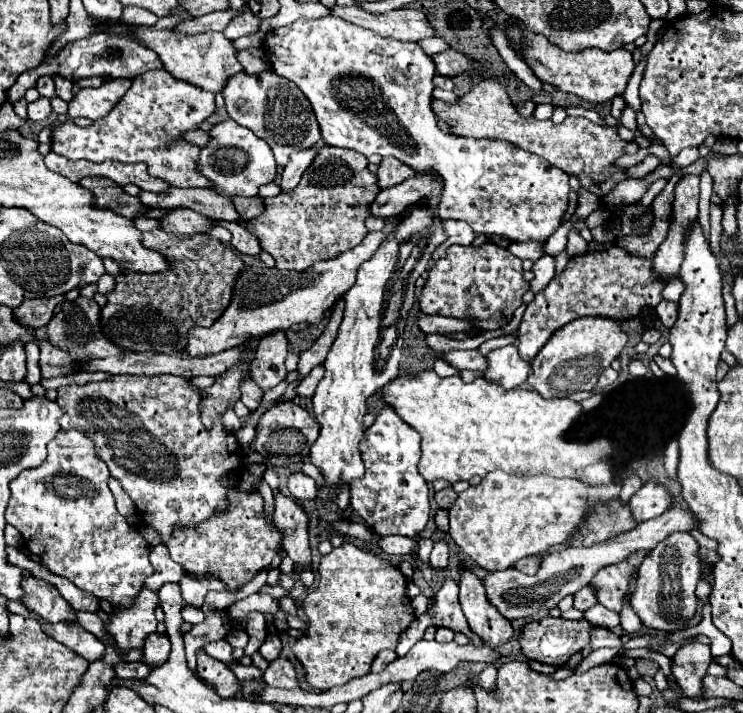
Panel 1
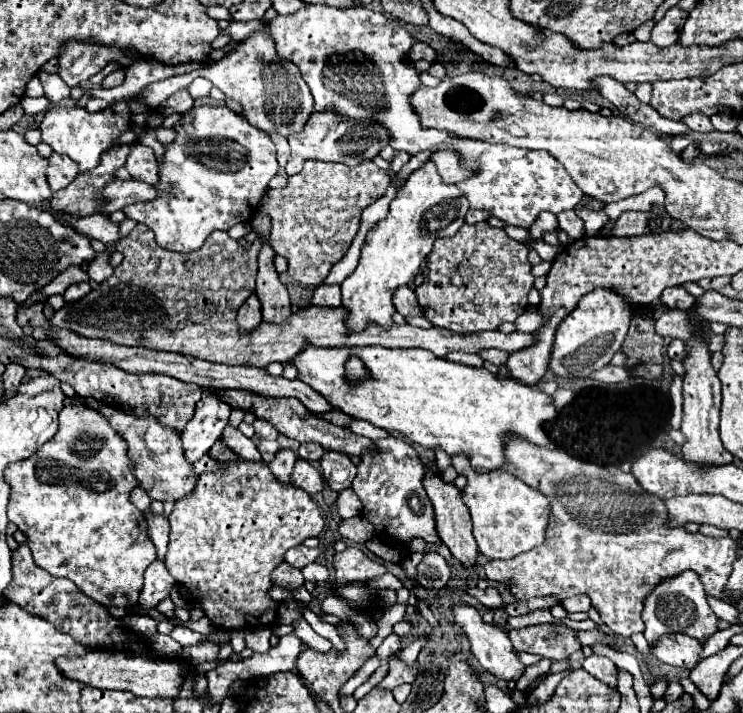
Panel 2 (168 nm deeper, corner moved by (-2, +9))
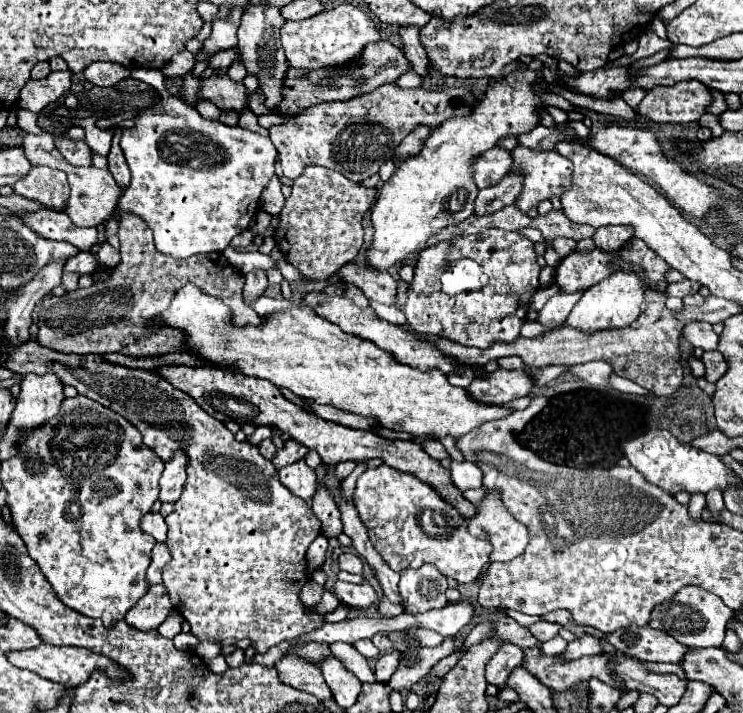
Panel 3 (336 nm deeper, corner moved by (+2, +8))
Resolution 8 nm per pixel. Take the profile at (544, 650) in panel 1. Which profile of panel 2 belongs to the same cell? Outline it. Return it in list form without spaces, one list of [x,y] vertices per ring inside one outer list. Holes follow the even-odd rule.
[[[542,623],[522,629],[512,629],[508,633],[516,651],[534,653],[552,661],[568,659],[572,653],[580,651],[578,631],[560,623]]]

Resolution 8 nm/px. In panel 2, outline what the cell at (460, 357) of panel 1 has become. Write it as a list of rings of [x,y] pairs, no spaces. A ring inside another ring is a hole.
[[[488,349],[486,353],[480,353],[480,357],[482,357],[484,361],[494,363],[494,365],[500,365],[500,363],[506,363],[508,353],[502,353],[502,351],[498,351],[498,349]]]

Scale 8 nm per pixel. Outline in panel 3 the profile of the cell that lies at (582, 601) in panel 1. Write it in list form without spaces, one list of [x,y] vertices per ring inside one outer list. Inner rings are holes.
[[[556,610],[556,612],[544,614],[542,620],[546,620],[546,622],[556,622],[556,624],[560,624],[560,626],[563,627],[567,627],[568,623],[573,622],[572,615],[570,612],[566,612],[566,610]]]

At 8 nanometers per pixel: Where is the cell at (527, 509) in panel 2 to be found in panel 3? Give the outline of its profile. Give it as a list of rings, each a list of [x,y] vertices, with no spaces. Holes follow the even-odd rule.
[[[486,492],[484,502],[478,506],[478,514],[468,522],[470,534],[476,538],[488,538],[492,544],[490,562],[510,562],[524,552],[530,534],[504,508],[500,494]]]

